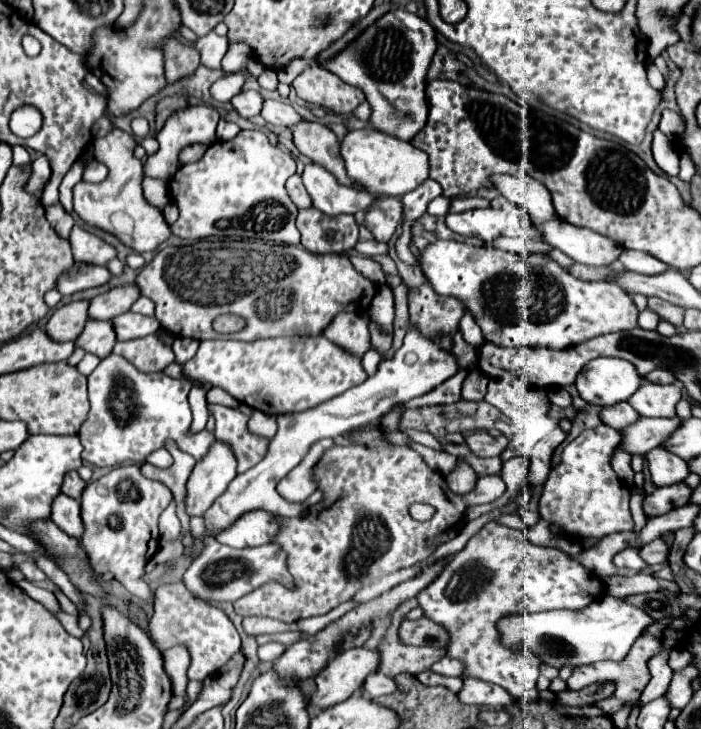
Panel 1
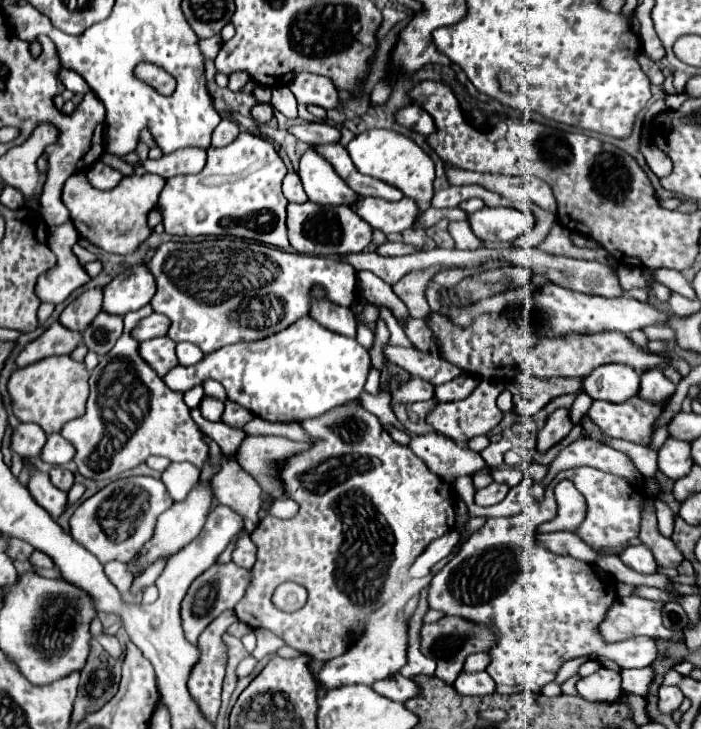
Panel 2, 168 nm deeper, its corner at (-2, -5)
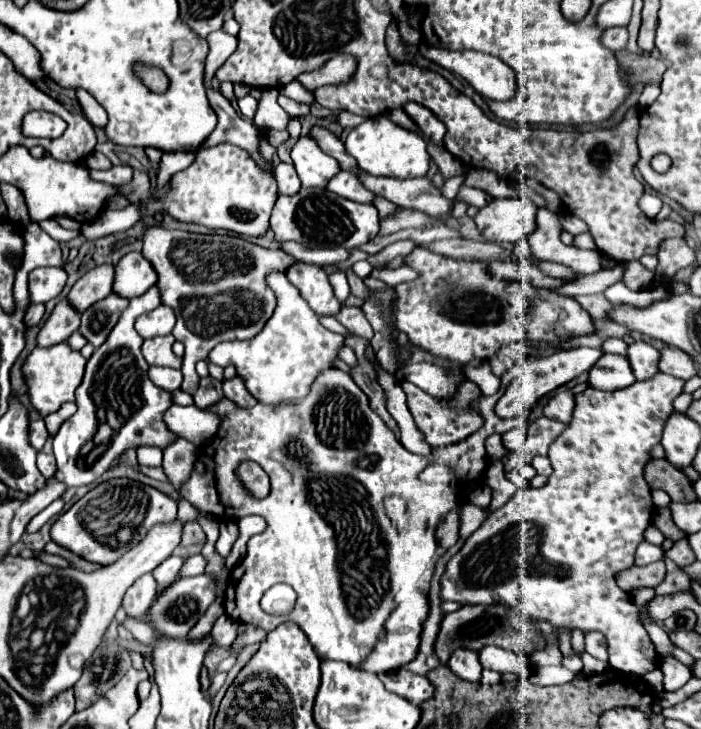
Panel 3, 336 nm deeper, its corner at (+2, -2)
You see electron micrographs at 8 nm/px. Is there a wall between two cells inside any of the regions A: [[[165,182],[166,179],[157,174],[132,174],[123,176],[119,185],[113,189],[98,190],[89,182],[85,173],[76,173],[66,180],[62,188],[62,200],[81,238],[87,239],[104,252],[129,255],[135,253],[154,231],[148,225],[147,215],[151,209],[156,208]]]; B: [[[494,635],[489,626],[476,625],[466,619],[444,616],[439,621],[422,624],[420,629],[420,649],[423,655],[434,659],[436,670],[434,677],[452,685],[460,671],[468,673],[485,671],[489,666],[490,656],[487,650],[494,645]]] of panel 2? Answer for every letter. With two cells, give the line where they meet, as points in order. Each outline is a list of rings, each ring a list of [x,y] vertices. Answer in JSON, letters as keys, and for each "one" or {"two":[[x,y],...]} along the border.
{"A":"one","B":{"two":[[485,652],[472,652],[464,660],[462,670]]}}

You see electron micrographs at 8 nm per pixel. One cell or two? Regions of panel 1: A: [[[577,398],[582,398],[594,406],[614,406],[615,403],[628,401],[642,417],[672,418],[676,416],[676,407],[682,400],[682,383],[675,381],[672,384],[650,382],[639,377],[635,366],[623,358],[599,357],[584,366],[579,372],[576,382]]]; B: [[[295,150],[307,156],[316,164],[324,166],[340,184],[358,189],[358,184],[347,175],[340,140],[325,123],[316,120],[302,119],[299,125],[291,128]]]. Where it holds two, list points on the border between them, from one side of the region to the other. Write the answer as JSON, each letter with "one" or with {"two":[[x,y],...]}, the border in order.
{"A":{"two":[[645,378],[636,389],[628,400]]},"B":"one"}

